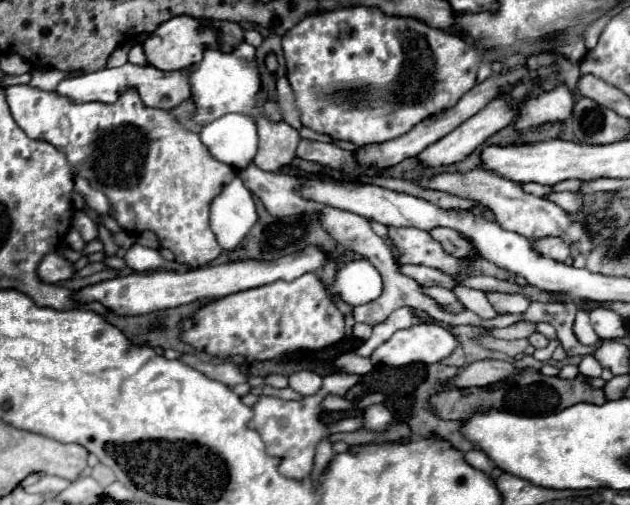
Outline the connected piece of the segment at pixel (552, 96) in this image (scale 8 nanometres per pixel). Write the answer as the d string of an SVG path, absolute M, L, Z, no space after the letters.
M560 85L550 93L532 95L522 103L522 109L518 113L518 129L526 127L538 127L548 121L564 121L572 115L576 103L576 95L568 91L568 87Z

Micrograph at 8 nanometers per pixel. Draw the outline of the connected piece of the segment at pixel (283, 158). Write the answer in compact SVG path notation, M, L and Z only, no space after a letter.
M258 117L260 149L254 163L264 171L280 171L280 167L290 165L296 159L298 131L288 123L272 123L266 117Z

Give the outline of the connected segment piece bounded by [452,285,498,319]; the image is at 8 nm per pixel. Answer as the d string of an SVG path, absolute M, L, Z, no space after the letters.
M460 285L460 287L452 287L452 293L458 297L458 301L460 301L466 309L478 313L478 315L484 317L484 319L490 319L490 317L496 317L496 315L498 315L498 313L494 311L494 307L488 303L488 299L484 297L482 291L476 291L476 289L462 287L462 285Z

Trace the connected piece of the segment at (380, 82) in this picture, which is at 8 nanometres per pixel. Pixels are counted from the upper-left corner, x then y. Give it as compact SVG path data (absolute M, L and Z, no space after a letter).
M352 7L352 9L336 9L330 13L316 13L308 15L304 21L300 21L296 27L292 27L284 37L282 37L282 49L286 57L286 77L290 81L290 87L296 95L296 107L300 109L300 119L304 127L310 127L316 133L330 135L338 141L352 141L358 147L362 145L372 145L372 143L384 143L396 137L402 137L408 133L414 125L424 121L426 117L432 117L444 109L454 107L464 93L468 93L476 85L476 73L478 73L478 63L482 59L482 53L462 37L452 35L446 29L432 29L424 25L422 21L410 19L410 17L388 17L380 13L378 9L372 7Z

